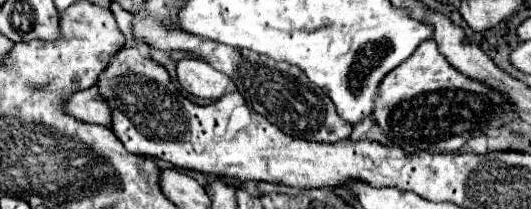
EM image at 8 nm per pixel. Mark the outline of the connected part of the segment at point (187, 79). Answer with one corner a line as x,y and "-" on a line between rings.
183,59
177,65
177,77
181,87
195,95
195,97
203,97
203,99
221,99
225,93
233,91
235,85
229,77
225,77
225,73
209,67
209,63
199,61
199,59

